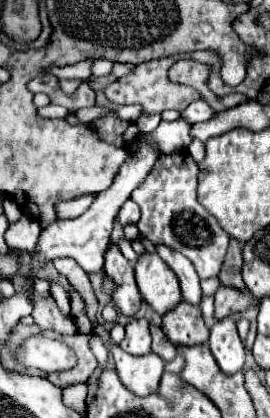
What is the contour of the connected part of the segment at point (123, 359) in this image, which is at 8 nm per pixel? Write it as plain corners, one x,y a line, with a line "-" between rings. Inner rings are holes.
99,305
98,307
94,328
116,360
116,372
120,376
120,382
126,388
130,388
130,392
134,392
136,396
148,396
158,392
158,382
164,372
164,360
160,356
154,356
154,352
146,356
132,356
118,348
118,345
111,345
110,335
104,329
101,318
103,308

